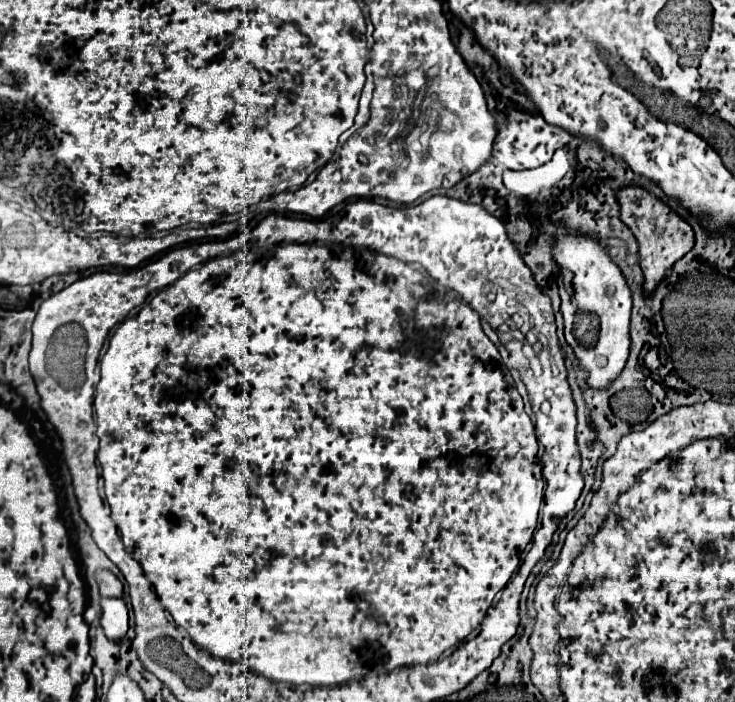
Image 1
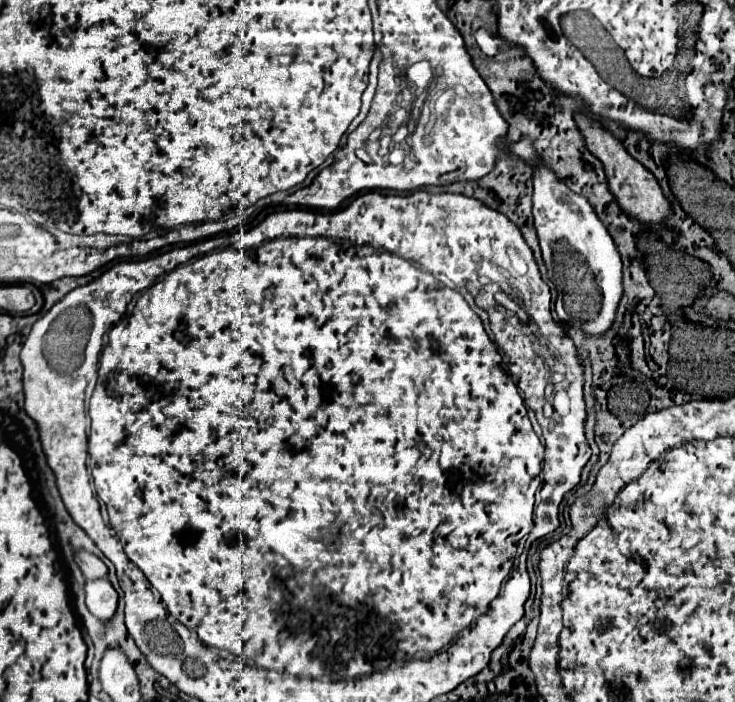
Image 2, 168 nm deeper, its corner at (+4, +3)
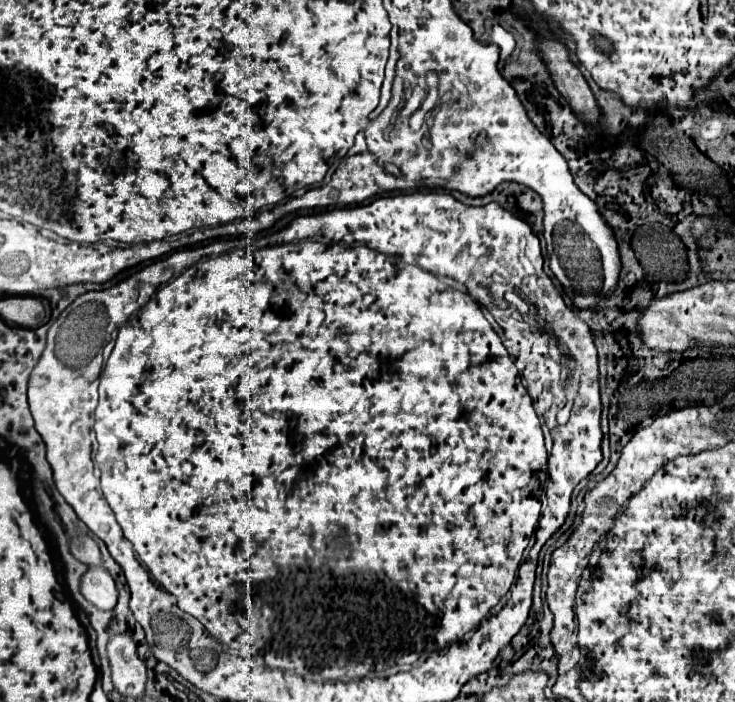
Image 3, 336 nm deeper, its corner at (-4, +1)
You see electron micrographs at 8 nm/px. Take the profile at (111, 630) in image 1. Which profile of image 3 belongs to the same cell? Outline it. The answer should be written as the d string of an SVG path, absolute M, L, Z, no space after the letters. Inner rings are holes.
M104 568L88 570L82 576L80 590L82 590L82 596L100 610L112 610L118 602L118 590L116 590L114 578Z

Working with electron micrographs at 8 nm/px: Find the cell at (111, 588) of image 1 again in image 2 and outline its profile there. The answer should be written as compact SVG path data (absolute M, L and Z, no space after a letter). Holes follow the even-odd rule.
M78 548L78 550L74 552L74 560L76 560L78 568L82 570L84 578L88 578L88 580L104 578L104 576L108 574L106 564L104 564L98 556L94 556L92 552L88 552L88 550L84 550L84 548Z

